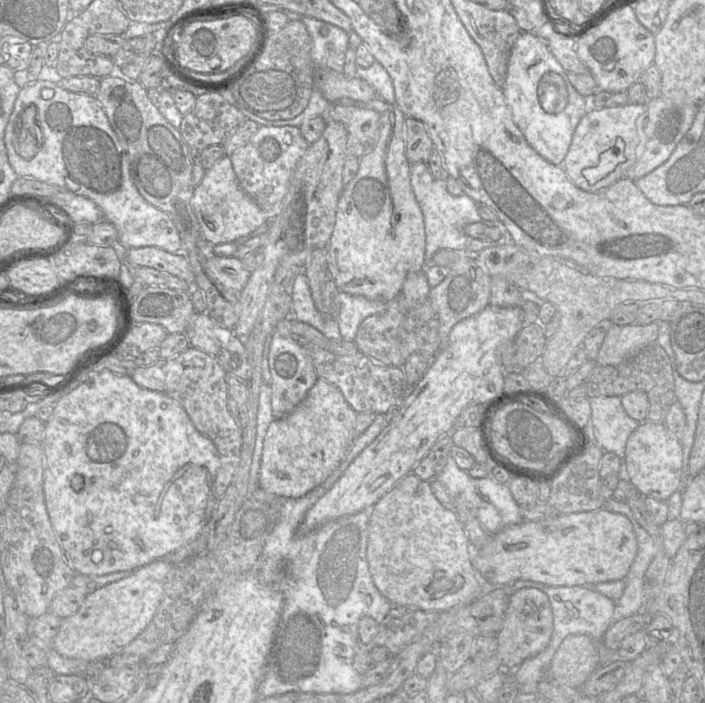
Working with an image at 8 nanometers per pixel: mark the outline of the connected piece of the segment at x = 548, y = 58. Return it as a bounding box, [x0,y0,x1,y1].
[502,32,590,166]

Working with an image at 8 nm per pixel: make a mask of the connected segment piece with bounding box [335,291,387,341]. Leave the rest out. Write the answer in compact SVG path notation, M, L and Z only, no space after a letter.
M339 292L340 313L335 318L339 324L342 339L354 341L358 328L367 317L381 313L386 309L386 301L382 299L368 299L361 295L350 295Z

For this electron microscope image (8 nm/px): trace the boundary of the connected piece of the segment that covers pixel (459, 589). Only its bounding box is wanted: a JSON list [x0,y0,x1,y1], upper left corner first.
[369,473,483,611]

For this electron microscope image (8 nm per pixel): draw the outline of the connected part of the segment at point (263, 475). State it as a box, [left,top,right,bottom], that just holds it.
[259,377,358,498]

